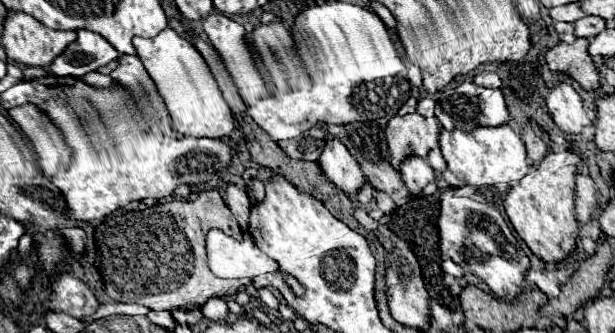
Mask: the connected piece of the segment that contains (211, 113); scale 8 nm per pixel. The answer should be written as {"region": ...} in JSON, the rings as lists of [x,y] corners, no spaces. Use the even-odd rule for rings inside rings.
{"region":[[[173,29],[161,31],[157,37],[143,39],[133,37],[137,57],[145,65],[147,73],[155,81],[159,95],[165,99],[165,105],[171,113],[173,127],[177,133],[187,137],[229,137],[235,129],[235,117],[221,91],[215,77],[211,75],[205,59],[195,49],[193,43],[177,35]]]}

